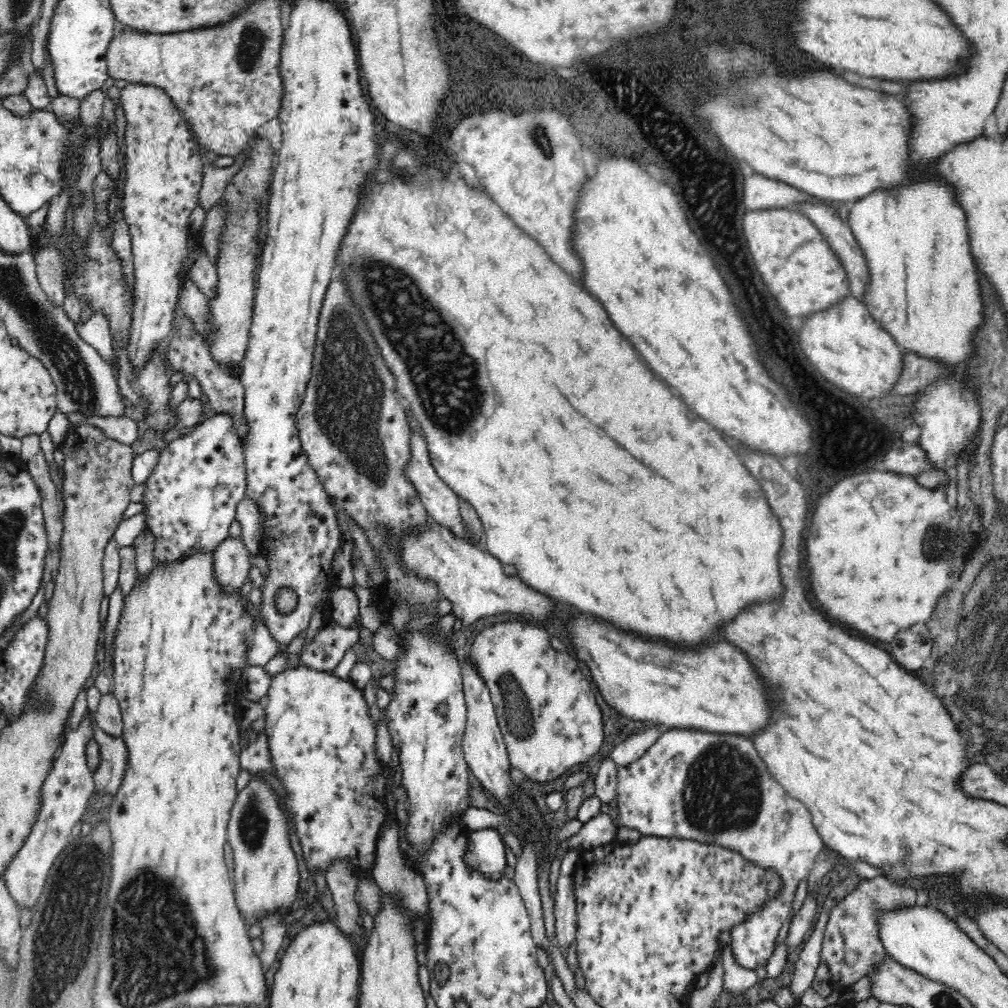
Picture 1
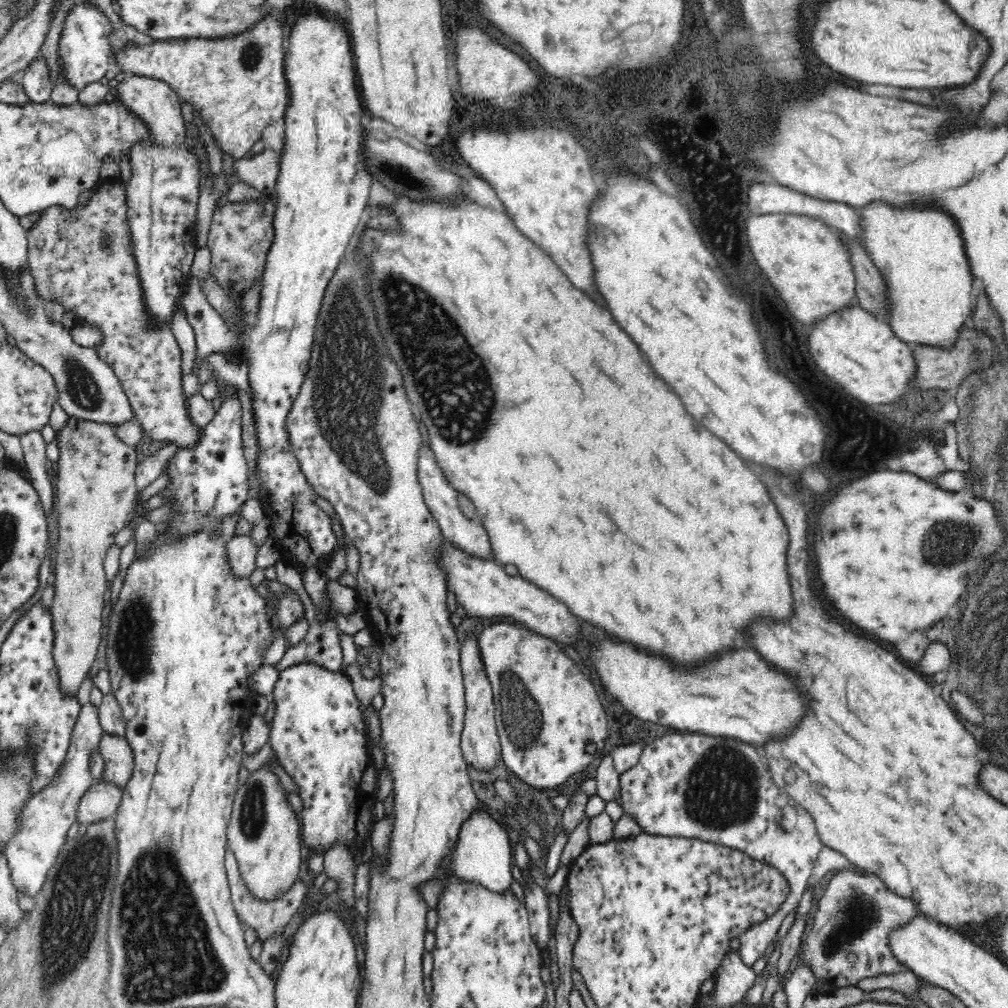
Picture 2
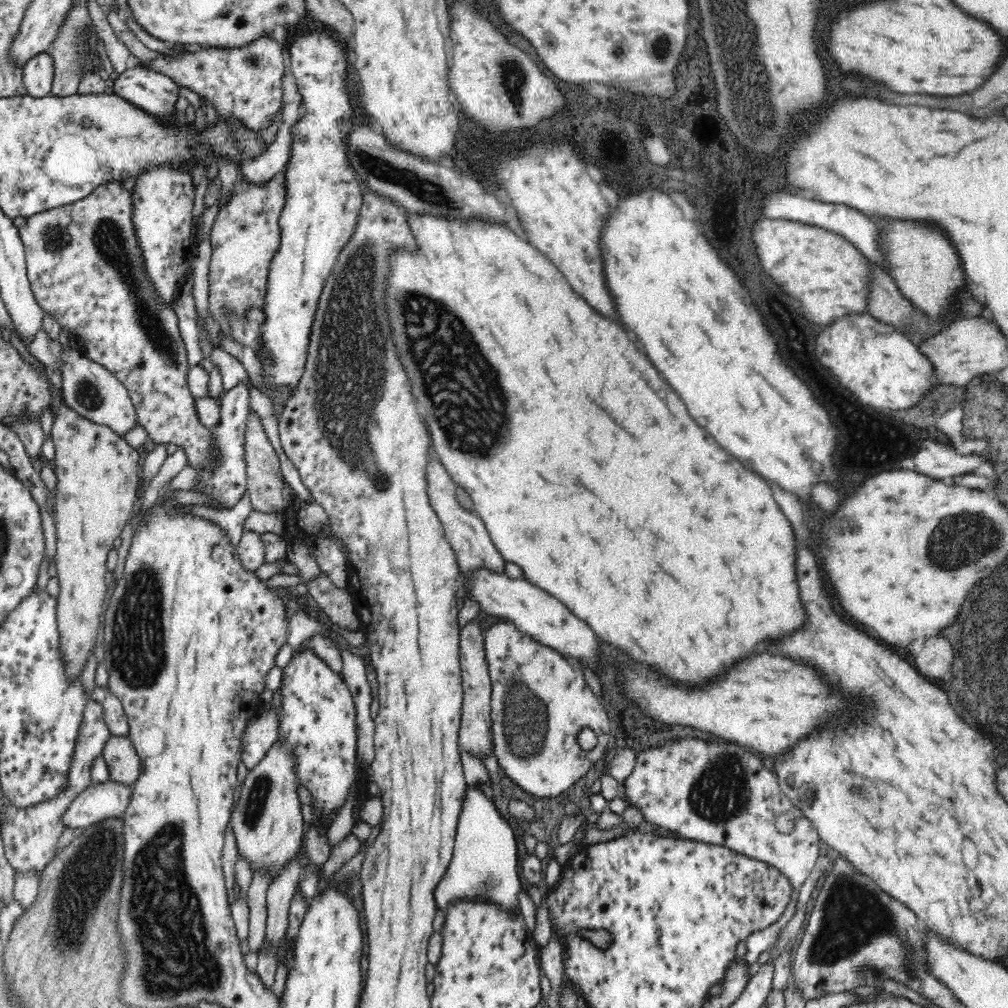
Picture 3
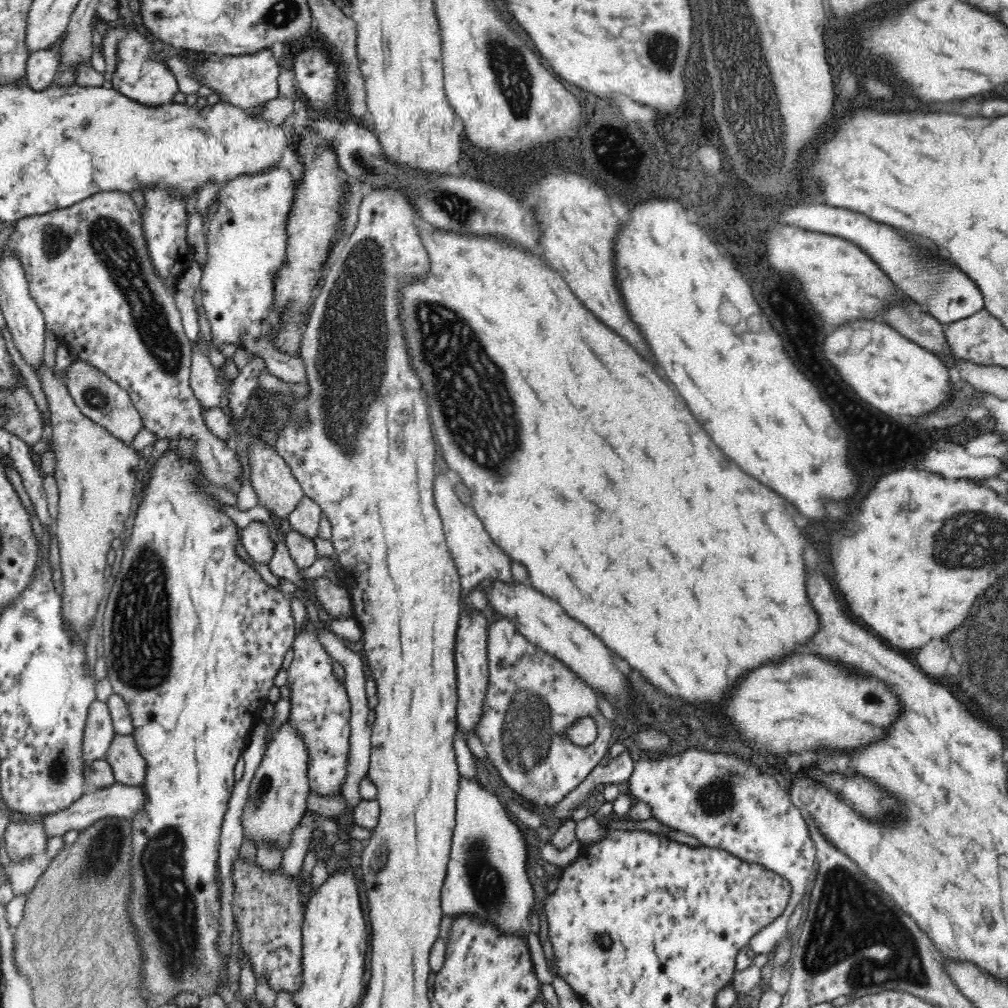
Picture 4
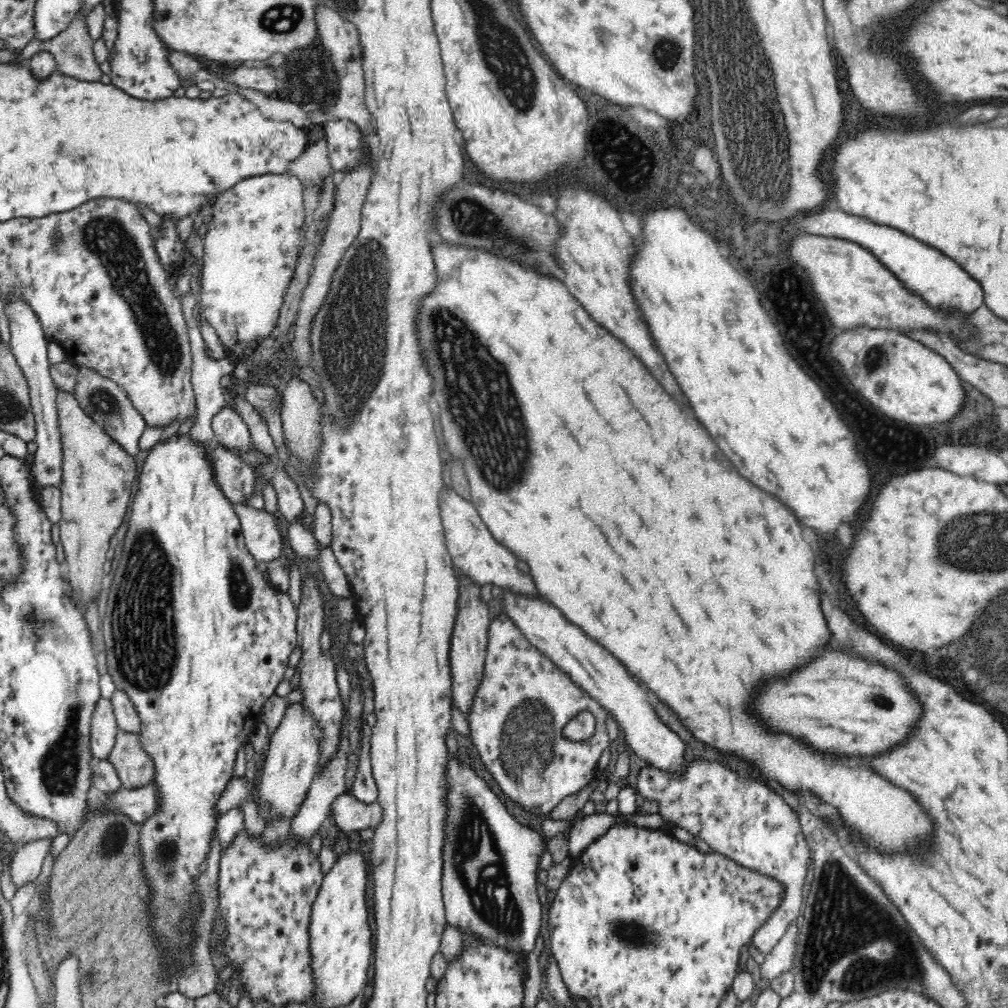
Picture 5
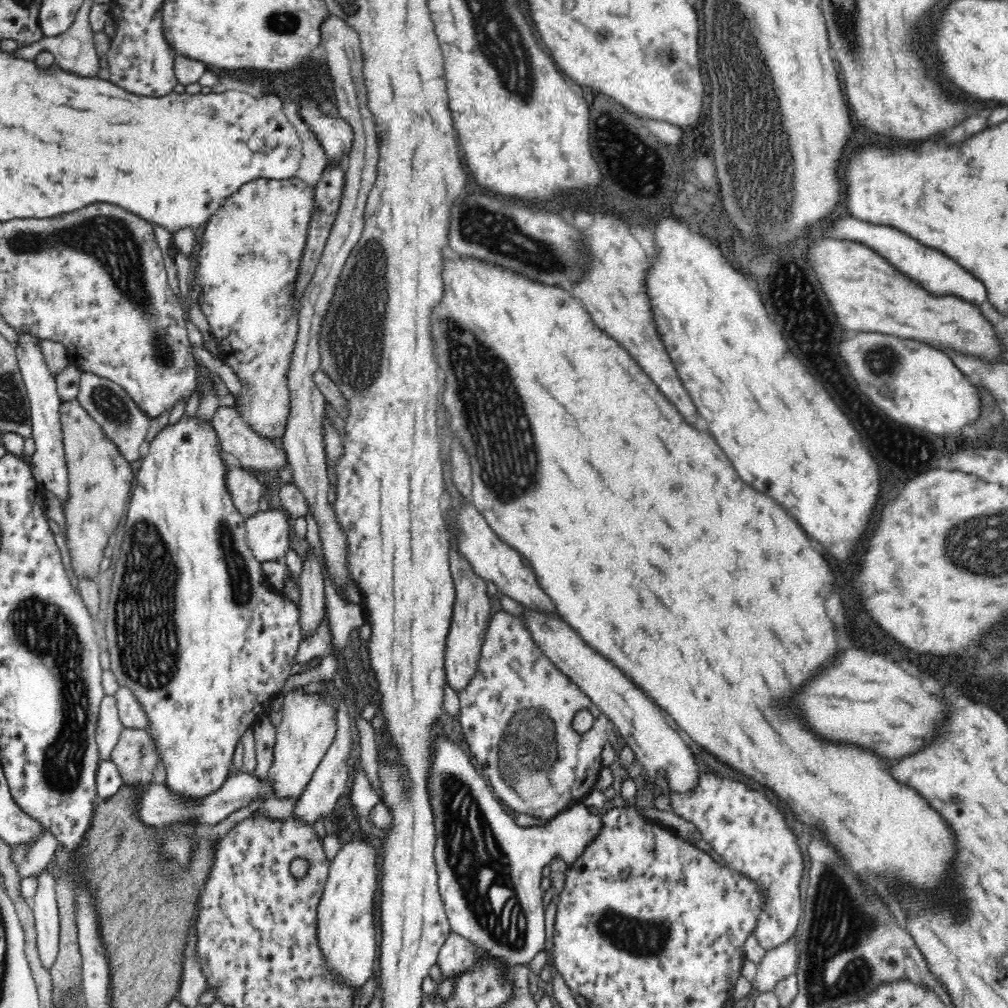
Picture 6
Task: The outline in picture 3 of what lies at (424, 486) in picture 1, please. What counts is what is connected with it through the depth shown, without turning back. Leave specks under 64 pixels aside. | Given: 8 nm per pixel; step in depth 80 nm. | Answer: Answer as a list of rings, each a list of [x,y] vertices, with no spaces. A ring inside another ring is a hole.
[[[428,457],[426,462],[426,492],[430,506],[434,509],[436,516],[440,519],[444,536],[455,552],[459,568],[463,572],[470,572],[474,568],[485,566],[494,572],[504,572],[507,563],[494,547],[489,533],[482,522],[482,519],[474,512],[464,510],[464,504],[457,498],[456,483],[448,475],[444,465],[438,459]]]

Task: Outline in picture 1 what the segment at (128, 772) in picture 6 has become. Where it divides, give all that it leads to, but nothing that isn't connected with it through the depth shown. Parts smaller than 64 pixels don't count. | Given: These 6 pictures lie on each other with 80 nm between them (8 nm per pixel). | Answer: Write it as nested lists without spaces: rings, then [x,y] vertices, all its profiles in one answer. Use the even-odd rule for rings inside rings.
[[[100,728],[92,732],[99,747],[99,766],[93,771],[94,793],[99,796],[116,794],[127,766],[128,752],[124,740],[112,737]]]

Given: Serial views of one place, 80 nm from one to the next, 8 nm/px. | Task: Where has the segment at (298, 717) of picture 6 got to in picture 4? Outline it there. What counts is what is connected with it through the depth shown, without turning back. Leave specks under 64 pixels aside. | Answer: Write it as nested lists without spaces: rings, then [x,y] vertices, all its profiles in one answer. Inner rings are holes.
[[[284,723],[270,741],[259,768],[248,785],[247,804],[243,809],[242,838],[253,841],[254,846],[262,843],[269,848],[284,852],[291,843],[292,833],[299,827],[301,820],[308,812],[306,798],[308,786],[307,767],[309,753],[303,737],[290,725]]]

